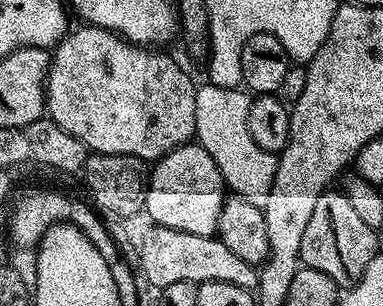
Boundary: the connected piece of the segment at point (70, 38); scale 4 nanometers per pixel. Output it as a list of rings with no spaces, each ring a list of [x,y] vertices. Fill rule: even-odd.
[[[87,24],[79,27],[81,30],[73,29],[64,35],[64,39],[58,43],[51,51],[48,64],[48,80],[46,83],[46,114],[54,124],[64,129],[70,136],[76,137],[87,147],[89,151],[98,154],[129,154],[135,158],[145,160],[155,160],[163,158],[174,148],[185,145],[195,135],[195,94],[197,83],[192,83],[192,78],[171,58],[168,54],[160,54],[159,49],[146,46],[136,46],[133,42],[128,42],[124,38],[119,38],[117,34],[112,34],[109,30],[103,30],[97,26]]]

